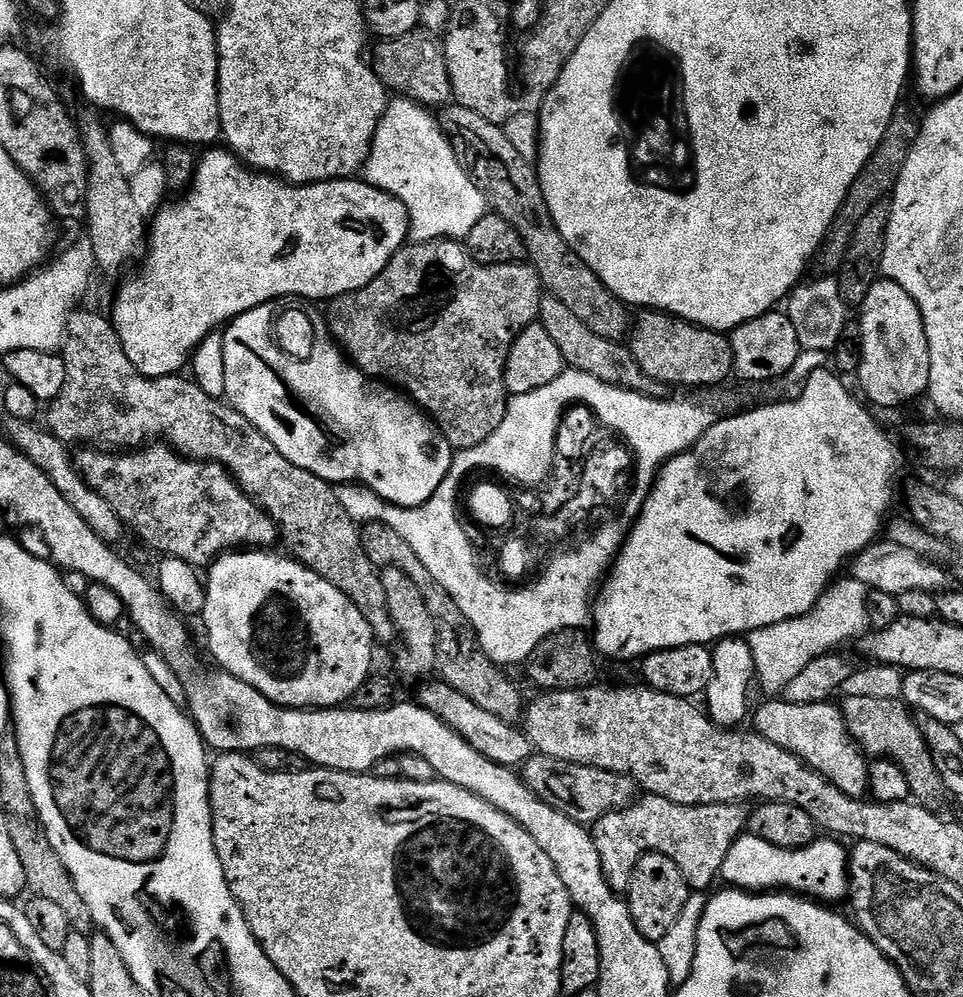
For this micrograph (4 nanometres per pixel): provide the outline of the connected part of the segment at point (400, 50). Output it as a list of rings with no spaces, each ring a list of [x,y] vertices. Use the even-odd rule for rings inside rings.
[[[415,30],[393,40],[381,39],[376,44],[376,53],[371,53],[370,63],[389,93],[406,100],[415,100],[429,109],[440,110],[454,100],[444,45],[439,35],[422,31]]]

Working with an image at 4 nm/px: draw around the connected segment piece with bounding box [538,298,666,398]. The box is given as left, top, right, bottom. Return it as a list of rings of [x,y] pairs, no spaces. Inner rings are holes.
[[[551,298],[540,301],[539,323],[543,324],[546,334],[558,342],[558,350],[562,350],[562,358],[568,368],[576,368],[586,374],[594,374],[596,378],[613,384],[619,388],[629,388],[632,392],[643,392],[646,396],[663,397],[666,392],[665,385],[659,384],[650,378],[638,366],[634,354],[621,341],[607,340],[594,334],[590,326],[585,326],[567,306]]]

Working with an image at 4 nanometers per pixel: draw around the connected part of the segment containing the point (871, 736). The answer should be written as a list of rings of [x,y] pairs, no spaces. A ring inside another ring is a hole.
[[[844,696],[842,711],[848,733],[855,738],[861,752],[869,758],[887,758],[900,764],[908,776],[912,796],[920,802],[932,802],[940,795],[945,795],[945,788],[938,770],[935,768],[936,757],[927,746],[923,730],[903,699],[890,698],[854,698]]]

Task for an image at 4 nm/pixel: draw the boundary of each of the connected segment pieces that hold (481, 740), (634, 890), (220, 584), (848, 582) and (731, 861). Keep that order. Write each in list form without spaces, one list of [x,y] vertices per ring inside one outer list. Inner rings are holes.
[[[428,678],[419,685],[419,688],[418,702],[421,706],[430,710],[430,714],[442,718],[442,722],[446,722],[446,726],[450,726],[450,730],[454,730],[462,738],[466,738],[466,742],[470,742],[470,746],[474,746],[474,750],[478,750],[478,754],[490,758],[490,762],[498,762],[502,766],[516,770],[534,754],[530,738],[523,727],[497,718],[487,710],[482,710],[482,706],[470,702],[470,698],[466,698],[466,694],[458,694],[458,690],[454,690],[454,686],[450,686],[445,680]]]
[[[647,852],[641,856],[634,866],[626,893],[628,909],[638,934],[653,942],[666,938],[670,926],[678,922],[678,914],[682,914],[682,906],[686,906],[689,895],[686,878],[682,878],[682,870],[673,860],[657,852]]]
[[[229,550],[212,561],[207,569],[208,576],[206,572],[206,606],[202,613],[202,621],[204,620],[204,628],[208,631],[208,648],[217,660],[213,661],[223,671],[234,674],[234,678],[254,686],[254,690],[258,690],[270,702],[280,704],[283,708],[338,708],[347,705],[358,686],[362,686],[362,682],[366,682],[373,671],[371,648],[372,644],[374,645],[374,637],[370,630],[370,622],[362,618],[362,610],[358,610],[358,606],[354,606],[354,602],[350,602],[350,598],[346,598],[346,594],[342,594],[338,586],[334,586],[313,568],[300,563],[291,555],[283,555],[279,556],[276,550]]]
[[[837,578],[818,598],[818,602],[806,614],[790,618],[786,622],[771,624],[747,633],[746,639],[756,667],[755,679],[768,694],[783,693],[790,681],[812,660],[835,652],[841,646],[859,641],[869,631],[868,589],[865,584],[851,578]],[[845,579],[845,580],[844,580]]]
[[[742,834],[726,850],[719,874],[725,885],[740,889],[741,892],[763,894],[769,890],[787,890],[795,895],[811,898],[817,902],[832,902],[849,895],[848,879],[849,849],[843,848],[836,838],[817,838],[807,848],[779,848],[762,842],[762,838]]]

